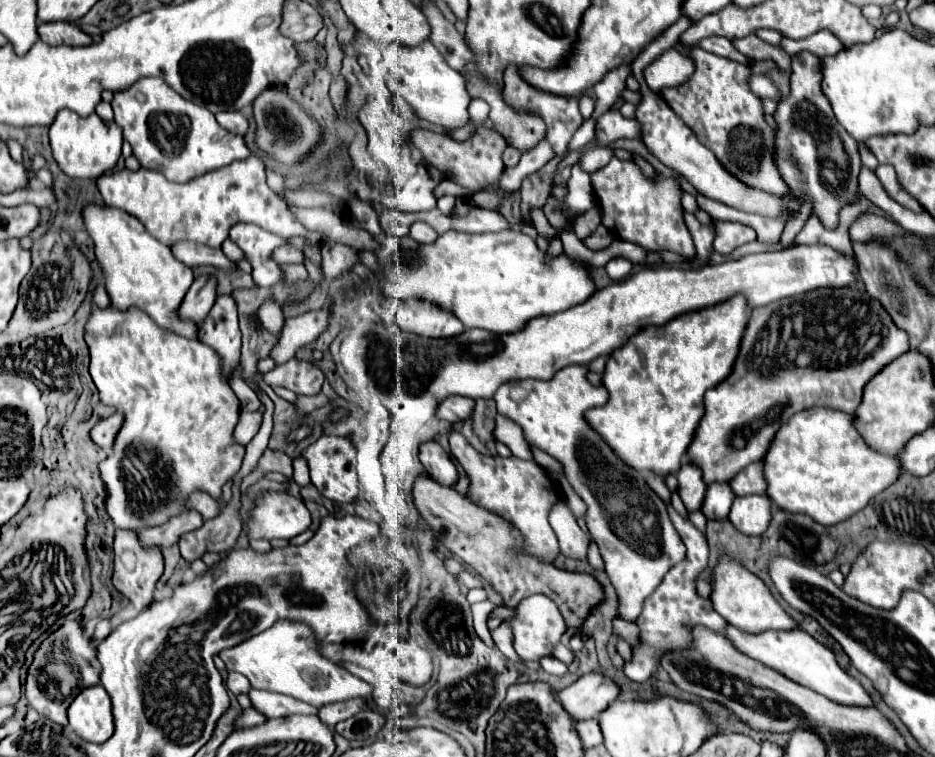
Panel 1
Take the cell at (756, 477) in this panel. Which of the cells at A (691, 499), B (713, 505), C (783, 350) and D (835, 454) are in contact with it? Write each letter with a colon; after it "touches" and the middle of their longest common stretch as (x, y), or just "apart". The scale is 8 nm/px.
A: apart
B: touches (732, 489)
C: touches (744, 467)
D: touches (765, 476)

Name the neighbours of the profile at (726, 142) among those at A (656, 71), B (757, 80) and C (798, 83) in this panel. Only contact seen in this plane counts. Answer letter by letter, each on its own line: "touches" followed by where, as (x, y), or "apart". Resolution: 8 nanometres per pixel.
A: touches (686, 79)
B: touches (751, 88)
C: touches (777, 166)

